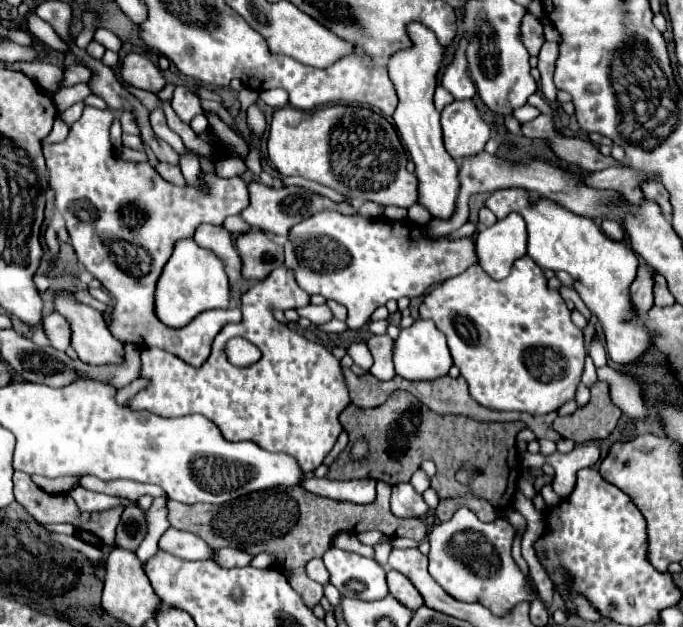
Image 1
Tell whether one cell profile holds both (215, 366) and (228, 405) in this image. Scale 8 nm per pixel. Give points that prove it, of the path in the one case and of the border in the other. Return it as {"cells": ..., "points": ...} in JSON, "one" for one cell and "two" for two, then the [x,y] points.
{"cells":"one","points":[[199,380]]}

